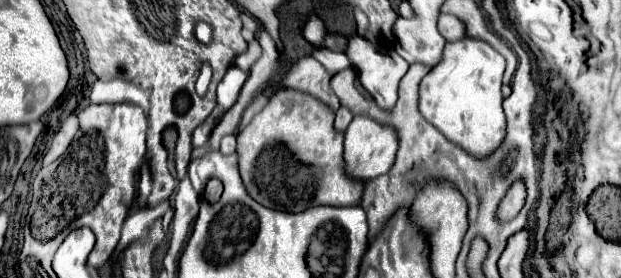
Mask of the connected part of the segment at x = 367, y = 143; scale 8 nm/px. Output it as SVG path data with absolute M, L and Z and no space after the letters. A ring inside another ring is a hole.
M358 115L348 125L344 137L346 137L344 139L344 161L346 161L346 171L352 177L368 181L370 177L378 177L378 175L388 173L390 167L394 165L396 151L398 151L398 133L394 127L382 125L382 123L374 121L372 117Z

